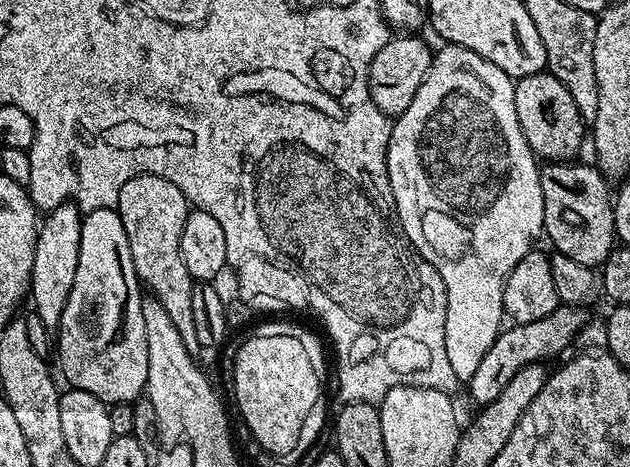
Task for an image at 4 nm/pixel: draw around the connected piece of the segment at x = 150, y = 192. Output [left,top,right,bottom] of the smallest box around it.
[116,173,198,351]

